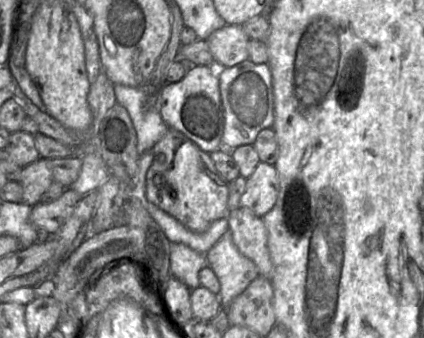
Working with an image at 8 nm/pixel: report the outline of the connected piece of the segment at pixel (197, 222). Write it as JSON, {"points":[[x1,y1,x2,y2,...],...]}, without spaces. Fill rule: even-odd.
{"points":[[168,128,165,136,152,149,153,162,147,172,147,199,164,210,187,229,196,233,203,233,220,218,227,217,229,183,219,174,210,155,201,150,196,143,182,132]]}

